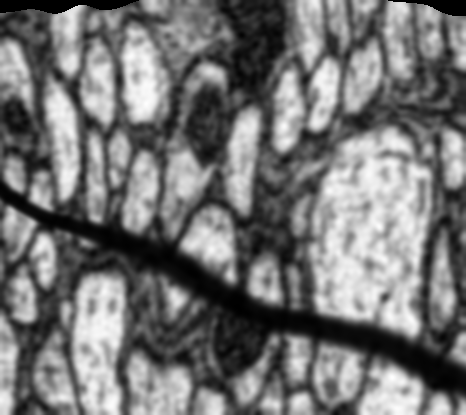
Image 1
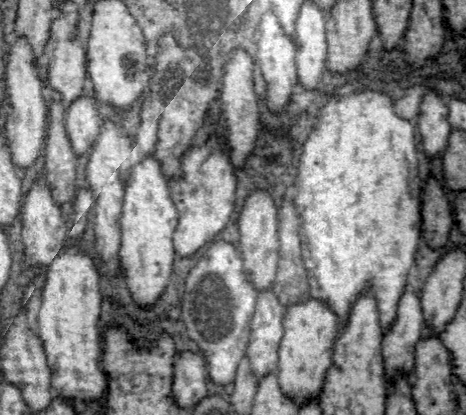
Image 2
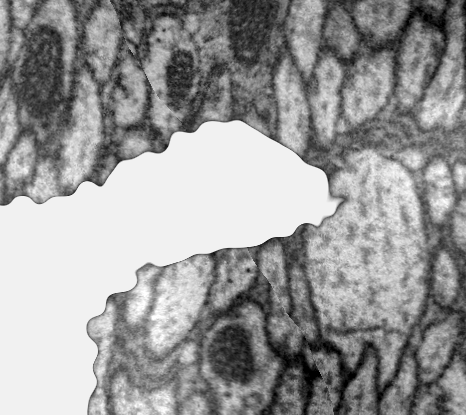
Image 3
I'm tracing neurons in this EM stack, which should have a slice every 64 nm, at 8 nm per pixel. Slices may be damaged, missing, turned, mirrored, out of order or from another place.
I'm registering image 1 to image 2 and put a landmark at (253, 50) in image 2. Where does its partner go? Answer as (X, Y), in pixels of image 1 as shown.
(260, 122)

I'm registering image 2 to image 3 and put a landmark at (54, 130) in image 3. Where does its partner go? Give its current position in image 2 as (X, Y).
(0, 131)

